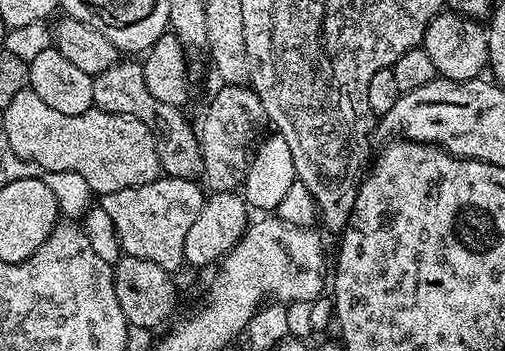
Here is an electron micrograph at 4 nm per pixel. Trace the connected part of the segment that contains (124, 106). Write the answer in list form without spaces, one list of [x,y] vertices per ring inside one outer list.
[[[120,60],[113,63],[105,72],[94,75],[93,107],[107,114],[128,114],[145,124],[157,144],[160,171],[169,178],[198,179],[203,172],[203,147],[199,144],[196,127],[191,126],[184,111],[173,104],[164,104],[145,88],[142,65],[135,60]]]

